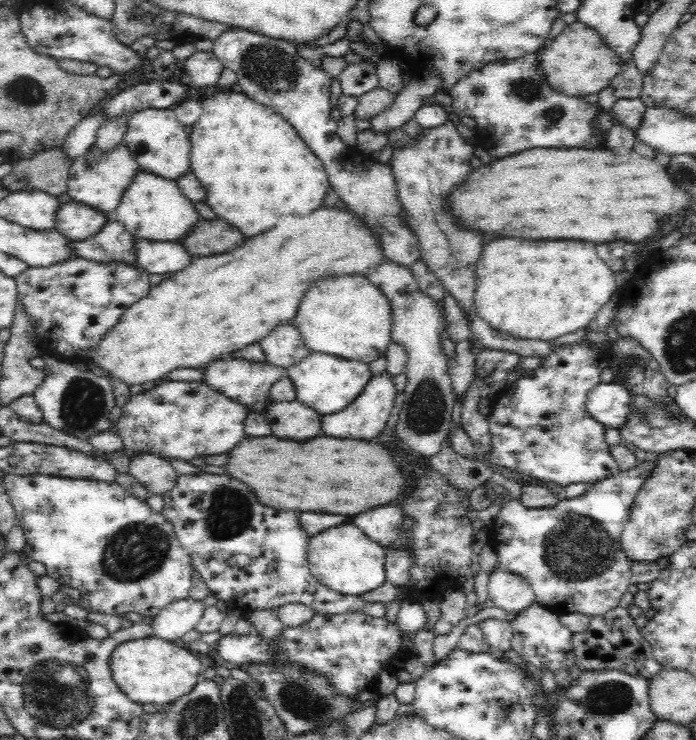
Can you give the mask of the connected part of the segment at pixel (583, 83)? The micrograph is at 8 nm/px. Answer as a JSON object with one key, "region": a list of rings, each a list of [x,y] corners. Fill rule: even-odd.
{"region":[[[574,22],[550,41],[549,46],[542,47],[538,53],[538,69],[544,75],[544,83],[550,89],[570,97],[584,97],[596,94],[609,86],[610,81],[620,72],[621,60],[610,51],[600,39],[600,35],[584,24]]]}

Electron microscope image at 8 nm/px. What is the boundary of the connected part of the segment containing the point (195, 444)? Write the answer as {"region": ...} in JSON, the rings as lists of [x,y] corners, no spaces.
{"region":[[[162,380],[152,390],[131,396],[114,419],[124,448],[138,453],[190,460],[198,456],[226,454],[244,438],[244,419],[249,409],[217,394],[202,381]]]}

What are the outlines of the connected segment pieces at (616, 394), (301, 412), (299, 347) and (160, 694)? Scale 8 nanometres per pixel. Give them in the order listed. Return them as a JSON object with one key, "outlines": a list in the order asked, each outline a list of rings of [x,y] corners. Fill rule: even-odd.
{"outlines":[[[[624,383],[597,384],[586,396],[586,412],[604,427],[620,429],[630,412],[631,396]]],[[[296,399],[294,401],[269,402],[263,414],[274,436],[290,438],[290,440],[308,440],[308,436],[318,436],[320,434],[320,416],[318,416],[318,412],[301,404]]],[[[294,324],[276,327],[258,343],[264,351],[265,363],[285,370],[292,365],[299,364],[305,356],[311,353]]],[[[156,637],[128,640],[116,646],[110,654],[108,665],[112,680],[120,691],[140,706],[173,703],[194,688],[203,671],[200,660],[187,647],[176,646]]]]}

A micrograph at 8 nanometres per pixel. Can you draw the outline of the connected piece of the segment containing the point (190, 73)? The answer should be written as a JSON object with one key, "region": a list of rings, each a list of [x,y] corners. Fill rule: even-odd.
{"region":[[[197,51],[181,61],[186,81],[198,88],[210,88],[218,85],[218,79],[223,71],[221,60],[211,51]]]}

